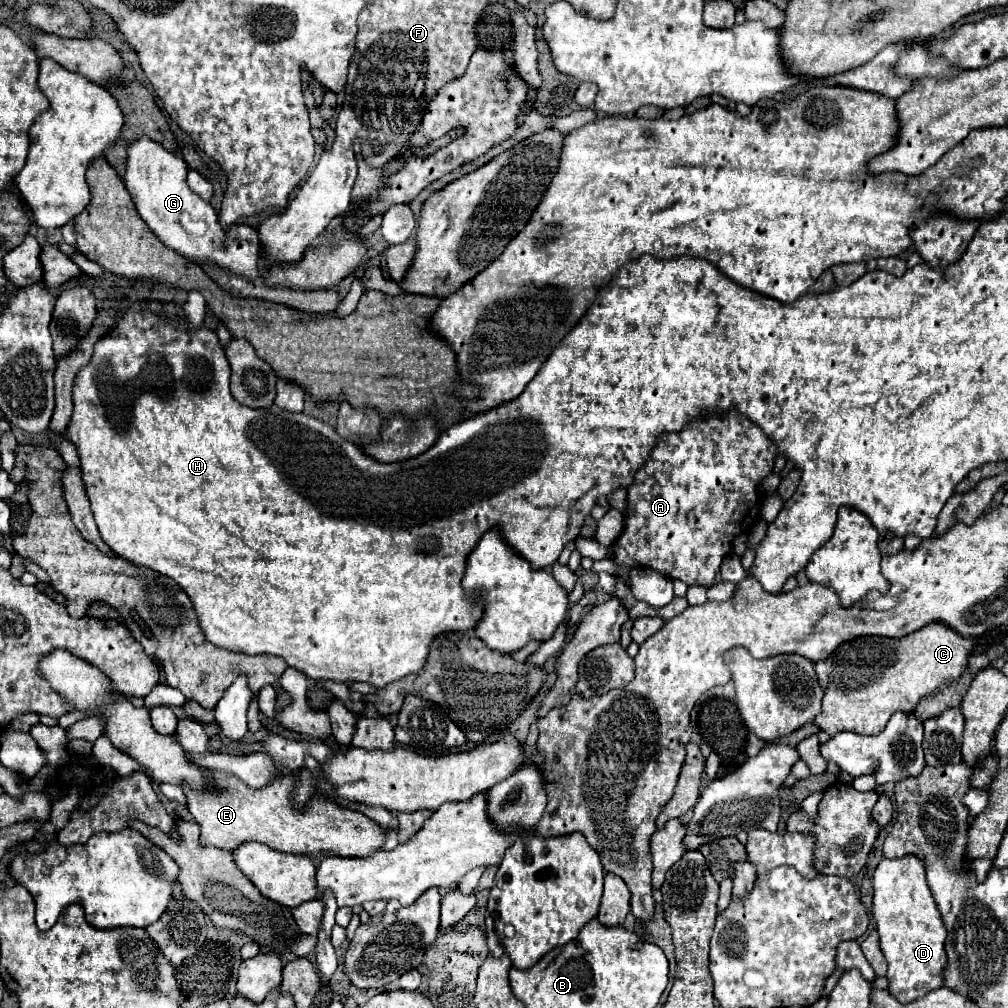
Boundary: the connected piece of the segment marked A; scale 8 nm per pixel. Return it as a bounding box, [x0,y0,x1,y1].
[612,412,776,588]

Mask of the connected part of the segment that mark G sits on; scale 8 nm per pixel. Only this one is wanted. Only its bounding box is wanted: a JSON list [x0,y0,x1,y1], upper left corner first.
[124,136,262,278]

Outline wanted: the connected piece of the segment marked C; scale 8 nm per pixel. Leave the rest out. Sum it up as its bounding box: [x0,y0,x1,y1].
[816,624,972,736]

